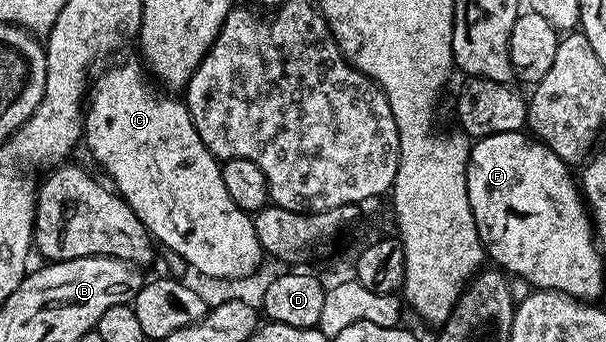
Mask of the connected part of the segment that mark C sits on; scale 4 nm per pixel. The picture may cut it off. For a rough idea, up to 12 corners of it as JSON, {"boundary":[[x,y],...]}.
{"boundary":[[140,61],[91,82],[84,145],[209,278],[263,251],[188,105]]}

